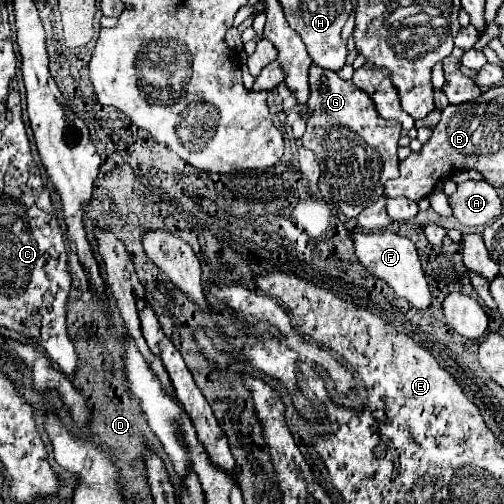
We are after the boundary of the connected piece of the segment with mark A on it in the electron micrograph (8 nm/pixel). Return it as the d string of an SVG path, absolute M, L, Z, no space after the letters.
M467 180L457 186L457 190L447 196L453 216L463 226L485 226L501 214L501 198L497 190L481 180Z

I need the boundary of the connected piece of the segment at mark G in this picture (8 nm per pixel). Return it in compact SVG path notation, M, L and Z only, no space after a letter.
M313 64L311 74L309 74L309 88L311 88L311 94L309 94L307 104L309 104L309 110L313 110L313 114L307 118L303 146L313 150L321 160L321 178L319 178L321 198L325 202L339 206L347 218L357 218L365 206L377 202L377 198L383 194L383 182L387 178L393 178L399 174L397 150L401 126L395 120L383 120L379 116L373 100L363 90L359 90L353 84L353 80L341 80L333 70L325 70L325 68Z

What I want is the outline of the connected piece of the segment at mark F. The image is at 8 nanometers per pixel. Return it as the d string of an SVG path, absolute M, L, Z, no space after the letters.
M353 230L351 232L351 240L353 240L353 250L355 250L359 262L373 276L377 276L383 282L387 282L395 290L397 296L409 300L415 308L421 308L421 310L429 308L429 300L431 300L429 286L427 286L425 274L421 270L421 262L419 262L415 244L409 238L399 236L395 232L389 232L389 230L383 230L383 232L361 232L361 230Z

